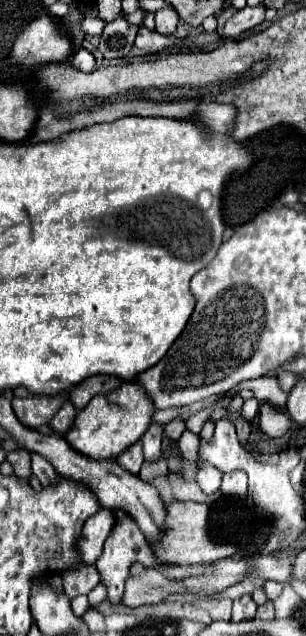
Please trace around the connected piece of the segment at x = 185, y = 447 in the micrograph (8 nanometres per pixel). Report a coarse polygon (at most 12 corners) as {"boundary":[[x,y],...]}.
{"boundary":[[188,428],[178,446],[186,460],[196,460],[198,436]]}

